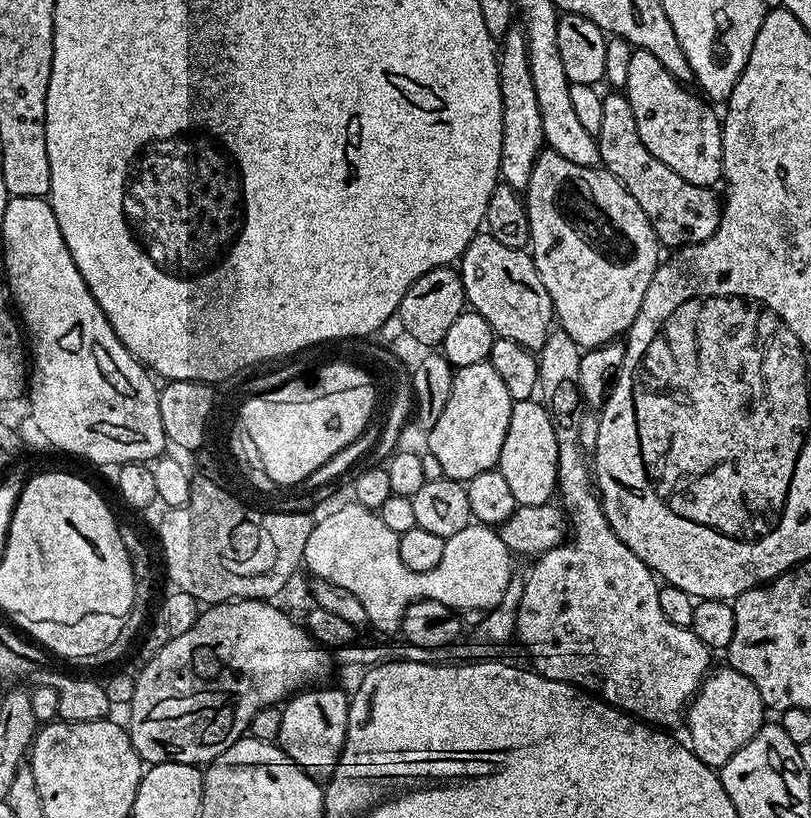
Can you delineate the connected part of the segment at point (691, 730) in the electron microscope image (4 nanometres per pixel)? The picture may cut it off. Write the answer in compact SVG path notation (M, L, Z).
M731 666L723 667L704 677L686 709L687 743L702 763L717 770L766 723L766 709L754 682Z

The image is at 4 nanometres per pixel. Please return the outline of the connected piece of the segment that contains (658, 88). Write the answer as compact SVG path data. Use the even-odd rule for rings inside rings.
M644 48L633 51L626 95L634 110L636 133L642 146L646 146L658 162L666 162L674 174L686 178L686 182L703 188L719 185L724 175L721 117L711 103L684 88L687 87L675 80L654 54Z

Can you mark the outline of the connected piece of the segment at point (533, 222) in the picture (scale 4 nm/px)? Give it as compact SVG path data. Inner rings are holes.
M551 150L541 152L534 162L534 174L526 189L526 203L530 222L530 255L542 278L542 286L546 286L546 294L550 294L555 323L562 330L566 330L566 334L570 334L570 338L574 338L574 342L582 350L597 348L608 344L611 340L623 337L628 327L634 322L634 314L638 314L638 306L642 306L642 297L646 295L646 286L650 286L650 278L654 278L656 266L662 260L662 255L660 256L662 245L657 240L646 214L642 214L642 206L638 206L638 202L634 202L632 195L609 172L604 171L603 167L578 166L574 162L566 162L562 154Z

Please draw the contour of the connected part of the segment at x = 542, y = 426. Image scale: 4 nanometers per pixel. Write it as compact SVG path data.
M539 399L517 400L510 414L510 426L506 430L506 442L502 442L502 454L498 471L510 485L519 506L542 506L557 495L558 438L552 413Z

